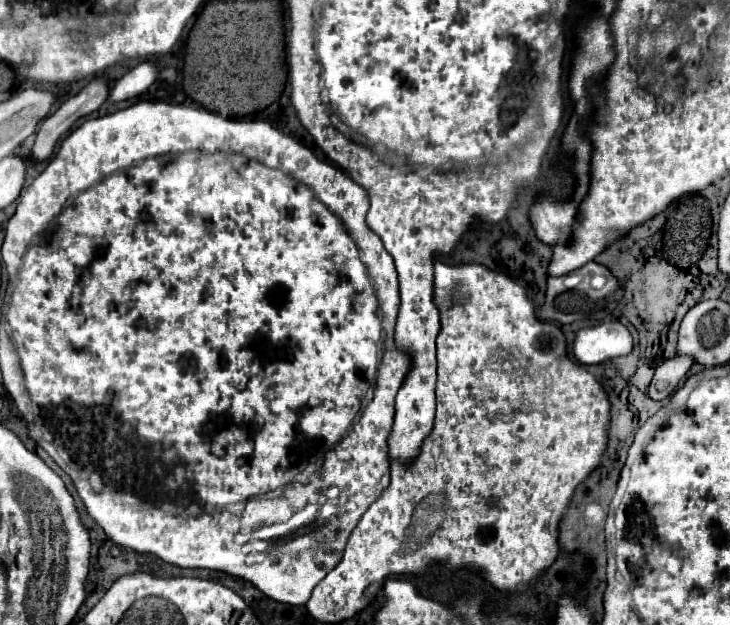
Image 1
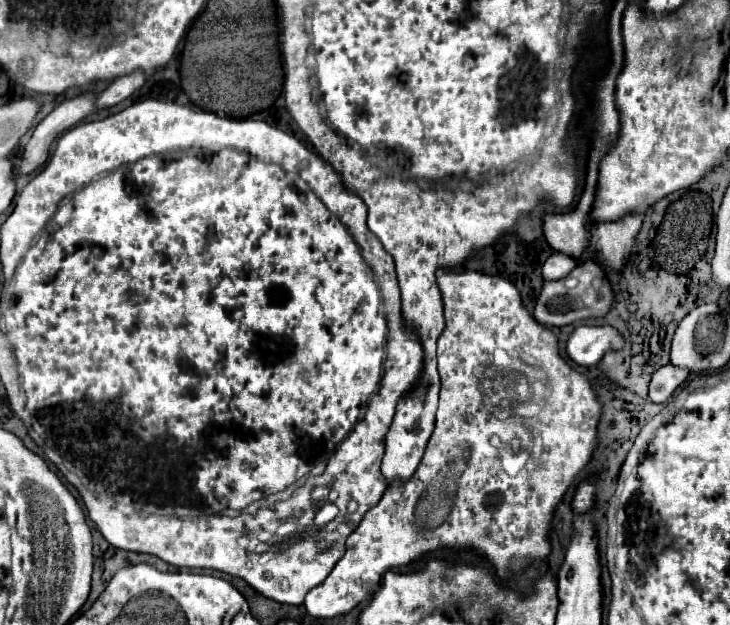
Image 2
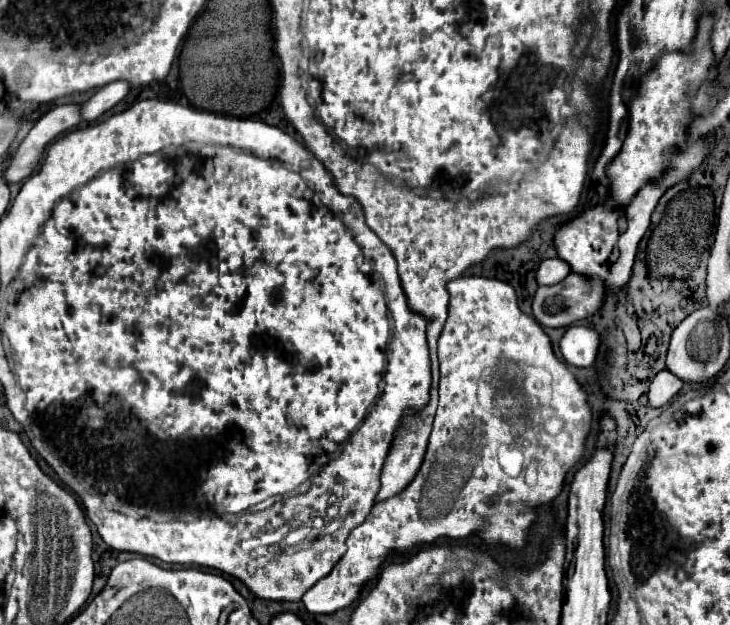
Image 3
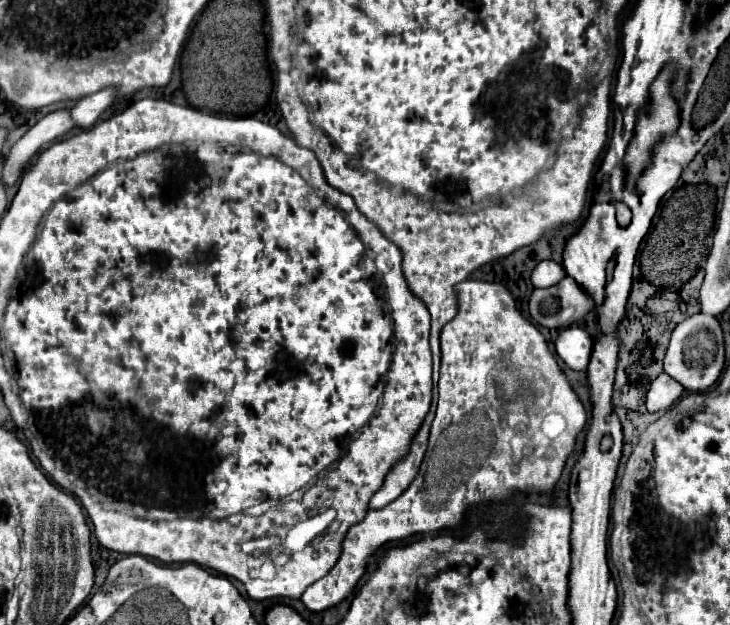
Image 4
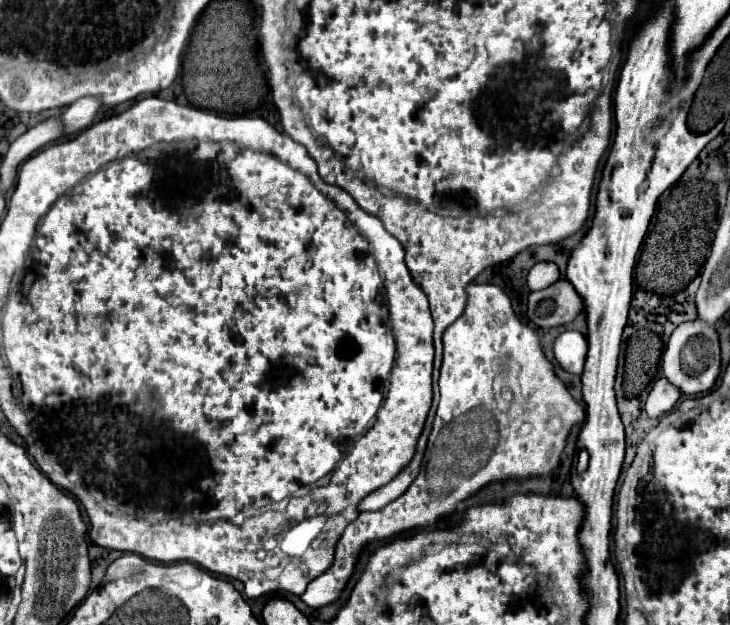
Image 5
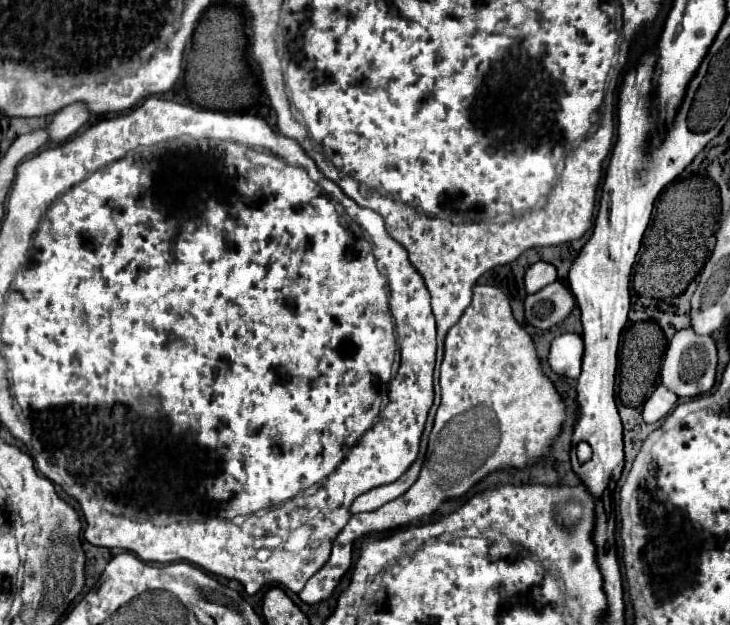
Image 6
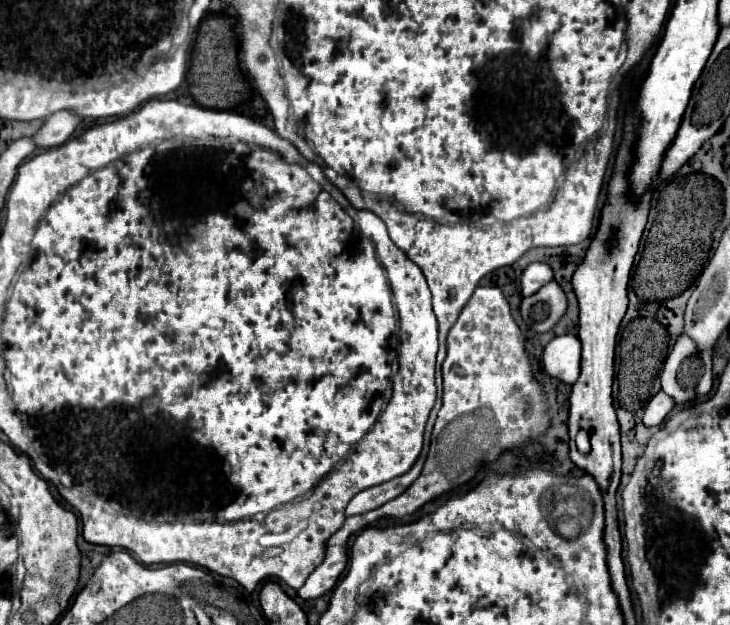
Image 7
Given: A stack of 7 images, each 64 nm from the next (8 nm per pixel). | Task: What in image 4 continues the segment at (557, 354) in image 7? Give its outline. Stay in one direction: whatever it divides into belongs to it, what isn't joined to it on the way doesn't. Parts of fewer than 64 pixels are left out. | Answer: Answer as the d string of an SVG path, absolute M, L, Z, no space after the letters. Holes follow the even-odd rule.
M570 326L560 332L556 340L556 354L564 360L568 368L586 370L590 364L592 346L594 346L594 340L584 328Z

